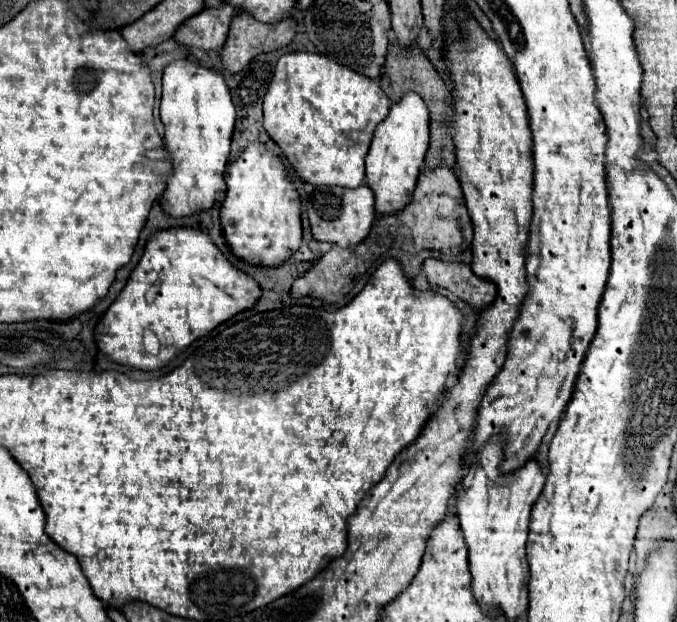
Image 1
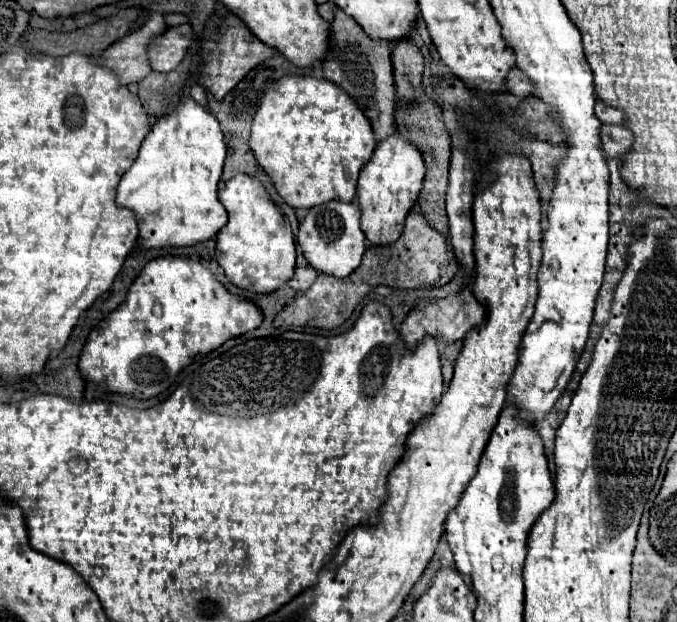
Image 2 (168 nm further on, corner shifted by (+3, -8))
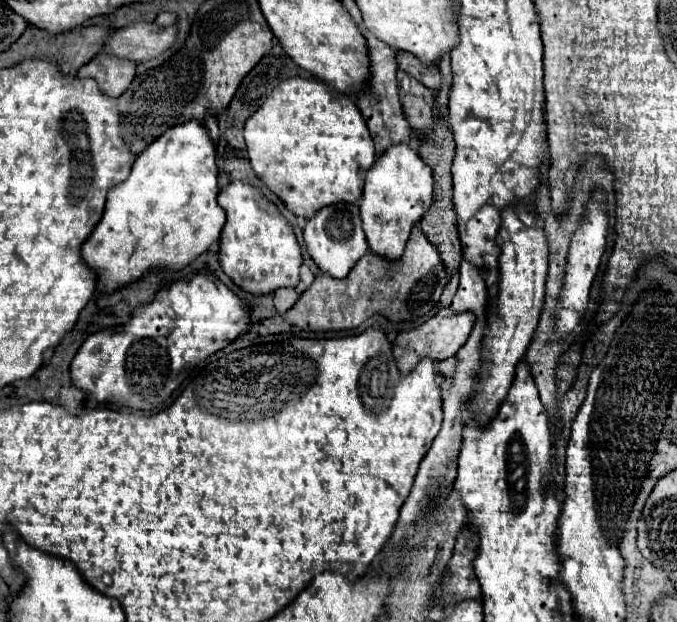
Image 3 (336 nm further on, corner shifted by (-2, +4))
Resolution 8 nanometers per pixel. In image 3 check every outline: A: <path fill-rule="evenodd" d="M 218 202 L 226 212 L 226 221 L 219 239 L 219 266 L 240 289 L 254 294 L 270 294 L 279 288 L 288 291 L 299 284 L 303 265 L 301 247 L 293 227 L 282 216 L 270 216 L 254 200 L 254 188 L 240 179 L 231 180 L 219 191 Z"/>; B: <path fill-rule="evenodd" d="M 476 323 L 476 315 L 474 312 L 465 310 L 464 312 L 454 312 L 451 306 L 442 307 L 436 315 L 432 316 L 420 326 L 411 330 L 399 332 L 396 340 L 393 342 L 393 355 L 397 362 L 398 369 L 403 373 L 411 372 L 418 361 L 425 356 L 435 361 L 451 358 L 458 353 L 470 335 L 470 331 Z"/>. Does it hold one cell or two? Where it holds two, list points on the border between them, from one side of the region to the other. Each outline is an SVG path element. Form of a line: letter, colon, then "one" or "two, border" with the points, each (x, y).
A: one
B: one

